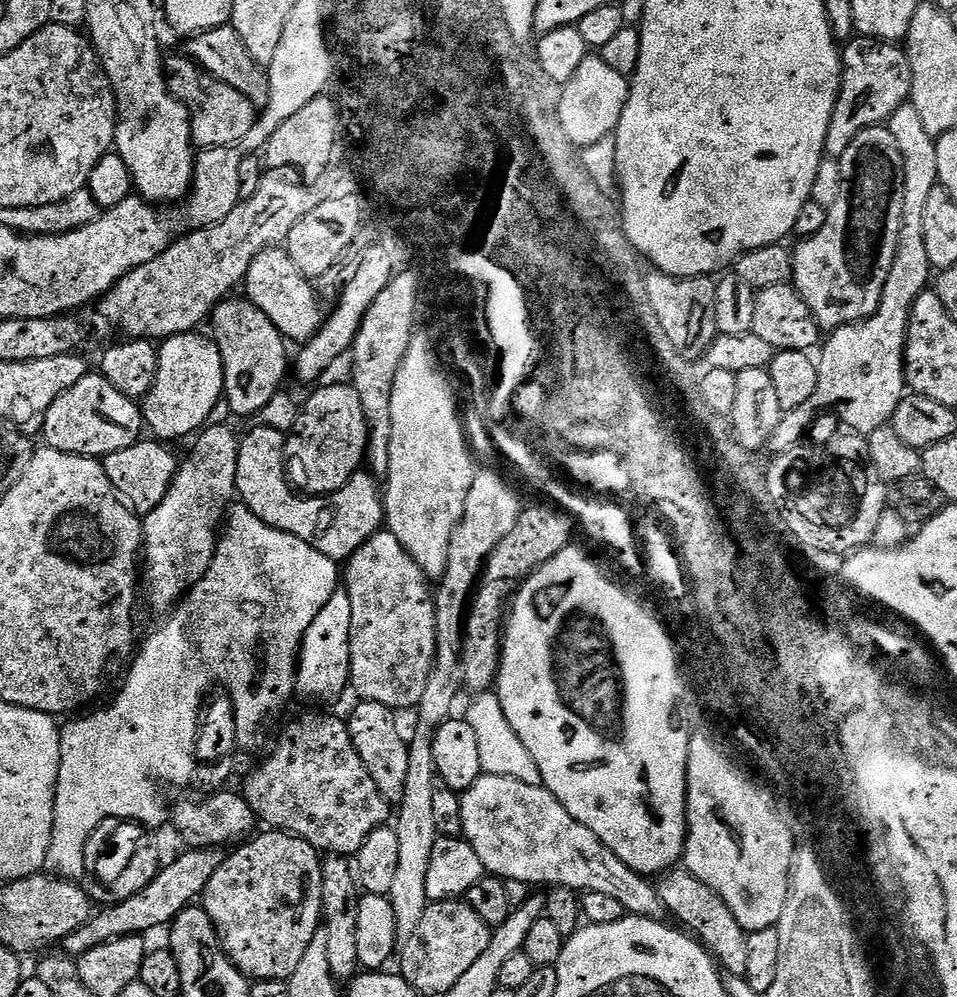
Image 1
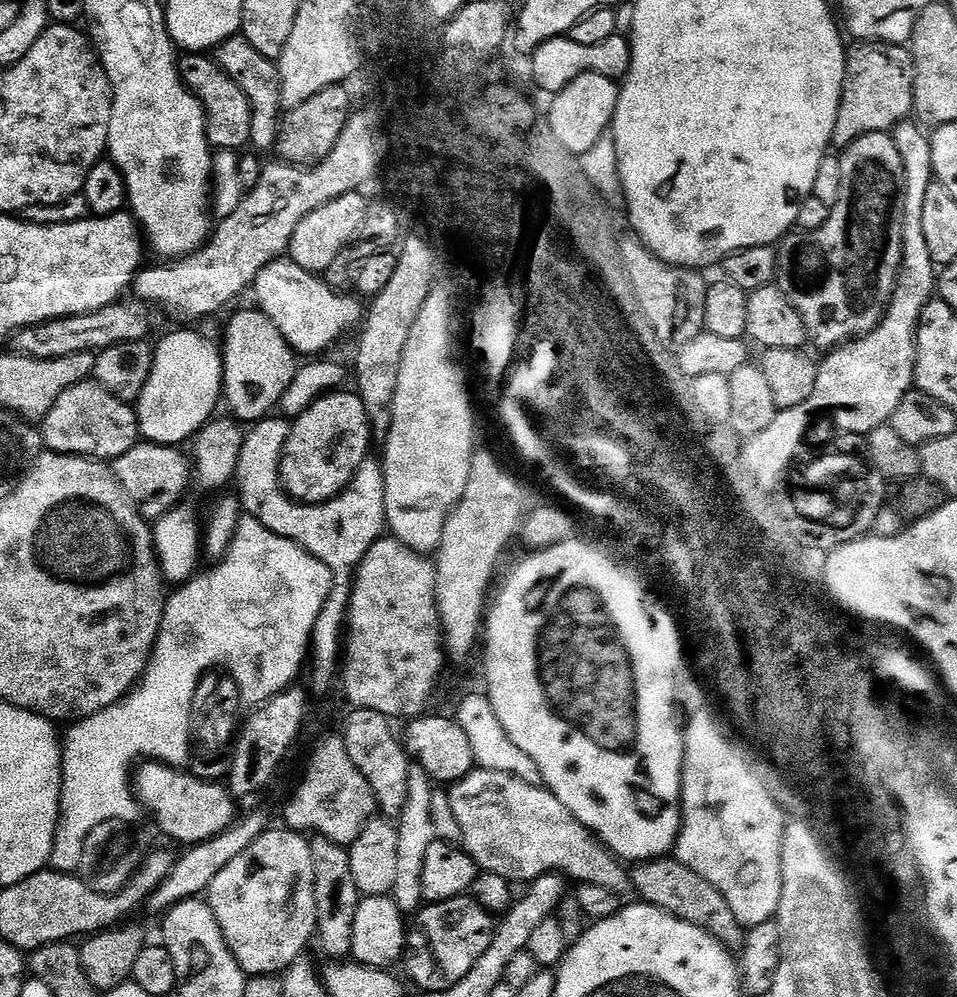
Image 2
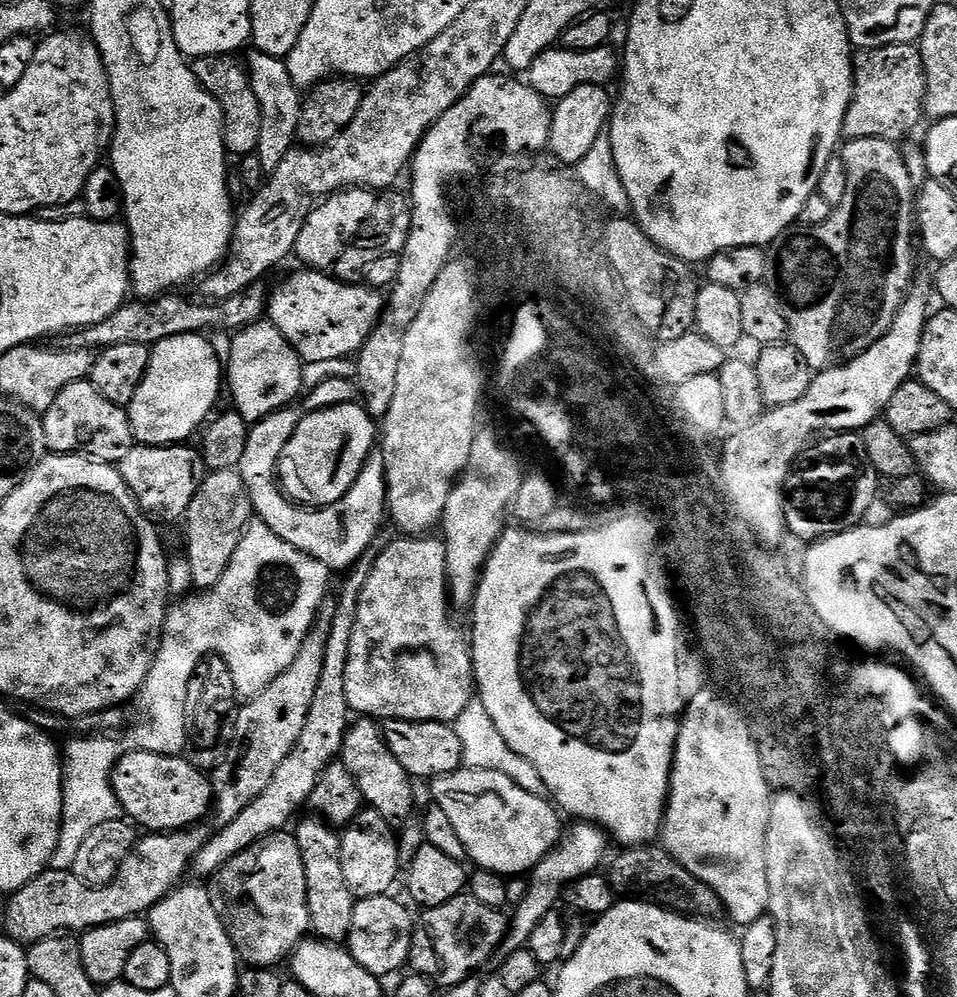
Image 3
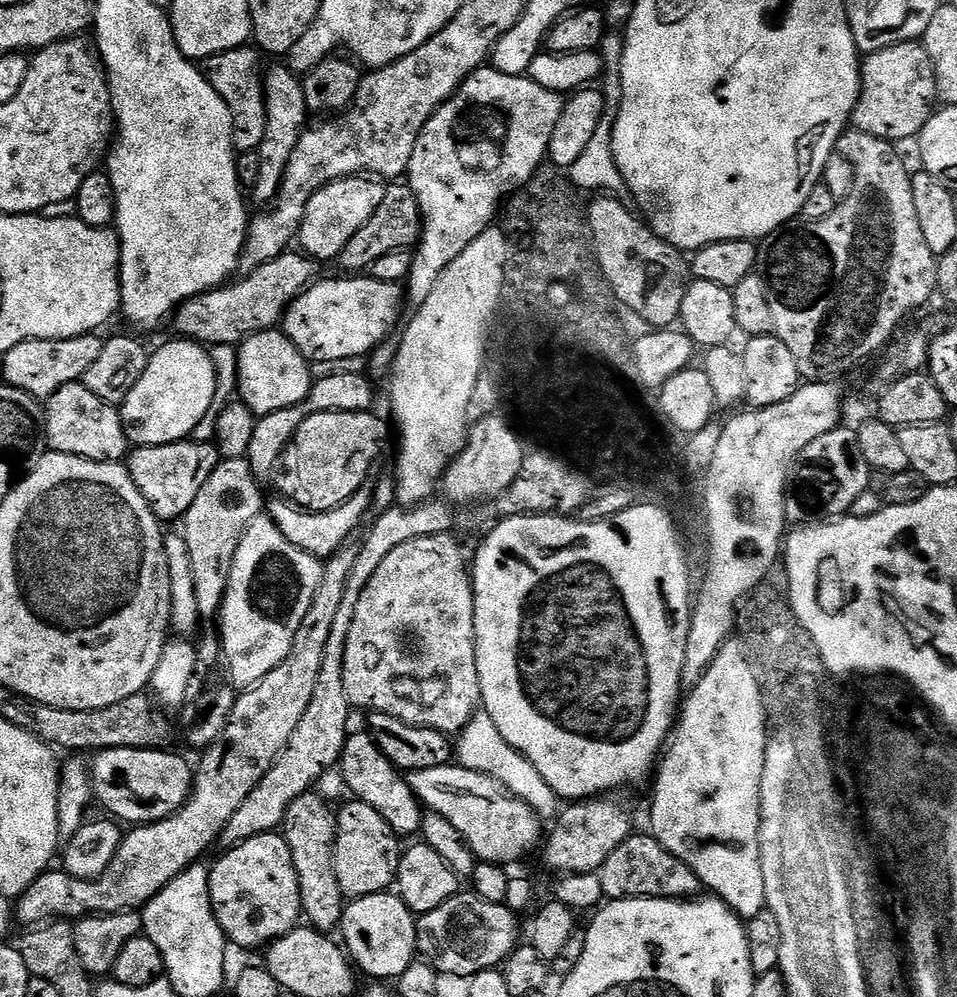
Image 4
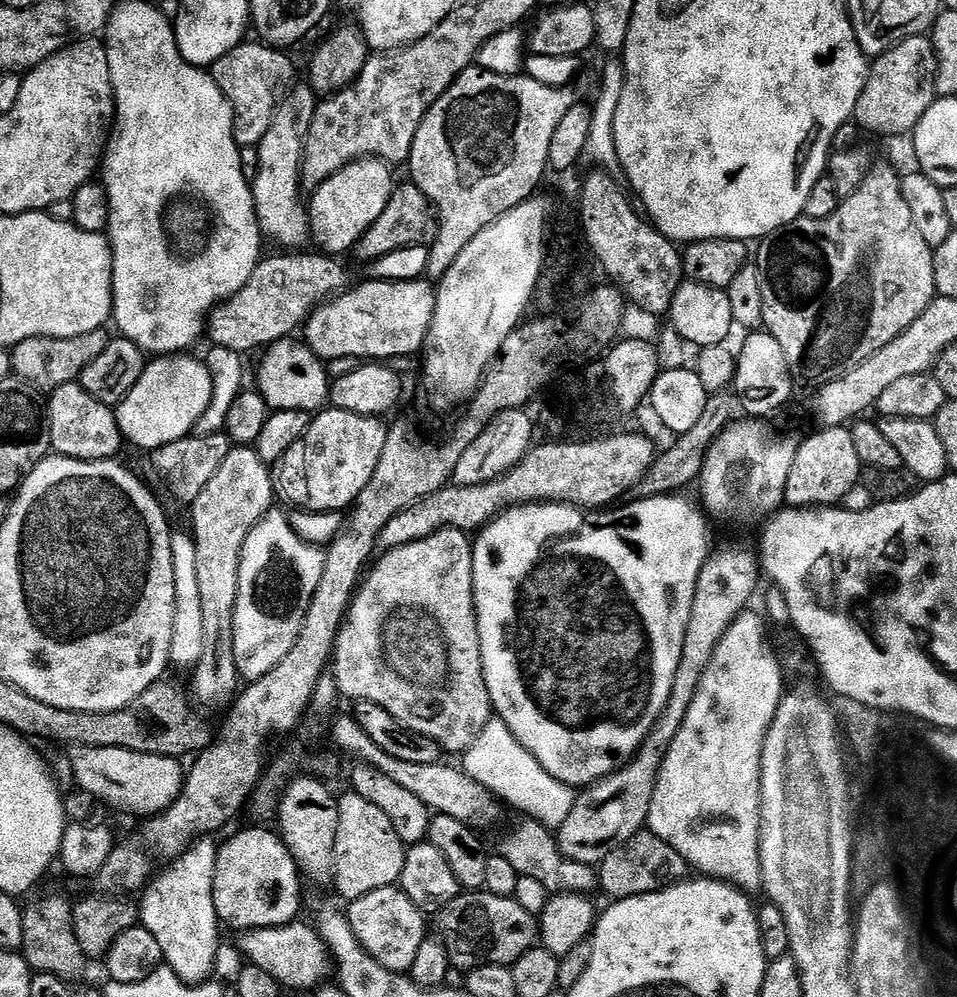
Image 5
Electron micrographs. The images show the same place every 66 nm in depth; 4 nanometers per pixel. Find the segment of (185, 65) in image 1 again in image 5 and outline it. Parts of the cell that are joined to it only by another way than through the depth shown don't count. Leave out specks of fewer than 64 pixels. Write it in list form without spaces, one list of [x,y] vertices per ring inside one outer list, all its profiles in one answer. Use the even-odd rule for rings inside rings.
[[[245,42],[230,50],[230,54],[222,54],[210,69],[218,90],[222,90],[234,110],[234,138],[241,148],[260,145],[276,113],[280,87],[292,76],[292,64],[281,49],[263,42],[255,43]]]

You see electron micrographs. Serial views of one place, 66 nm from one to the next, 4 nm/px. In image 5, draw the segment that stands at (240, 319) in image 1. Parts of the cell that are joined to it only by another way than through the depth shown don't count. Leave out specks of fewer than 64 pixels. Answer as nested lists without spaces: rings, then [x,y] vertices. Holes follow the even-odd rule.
[[[289,338],[268,345],[260,360],[260,373],[256,380],[258,391],[269,409],[280,411],[300,411],[315,414],[329,403],[328,389],[330,377],[325,361],[317,358],[307,343]],[[300,343],[300,344],[299,344]]]

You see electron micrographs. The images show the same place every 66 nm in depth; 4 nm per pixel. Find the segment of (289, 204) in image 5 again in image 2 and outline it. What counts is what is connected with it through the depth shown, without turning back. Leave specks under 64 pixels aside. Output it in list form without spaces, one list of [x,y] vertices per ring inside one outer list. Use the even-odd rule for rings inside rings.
[[[242,34],[232,36],[215,49],[214,59],[219,64],[222,71],[246,94],[246,98],[252,103],[252,138],[251,147],[257,153],[264,154],[264,151],[275,149],[276,140],[280,136],[280,126],[282,123],[282,109],[284,99],[280,89],[280,69],[277,61],[266,58],[266,54],[258,54],[254,46]]]

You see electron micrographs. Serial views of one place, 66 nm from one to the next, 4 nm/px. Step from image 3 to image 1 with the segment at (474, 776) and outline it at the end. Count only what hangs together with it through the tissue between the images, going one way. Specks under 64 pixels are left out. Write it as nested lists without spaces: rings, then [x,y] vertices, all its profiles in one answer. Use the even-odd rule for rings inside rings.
[[[481,774],[474,786],[470,786],[460,796],[460,813],[464,827],[463,839],[468,840],[470,846],[474,846],[477,851],[478,858],[482,858],[485,873],[498,876],[503,881],[526,882],[530,886],[544,884],[543,886],[572,888],[577,894],[610,894],[622,902],[625,913],[641,918],[663,921],[669,915],[655,883],[647,875],[626,866],[618,854],[614,854],[600,841],[594,830],[575,820],[566,806],[562,806],[562,802],[558,802],[558,798],[554,798],[552,791],[545,788],[543,783],[527,784],[518,782],[518,778]]]

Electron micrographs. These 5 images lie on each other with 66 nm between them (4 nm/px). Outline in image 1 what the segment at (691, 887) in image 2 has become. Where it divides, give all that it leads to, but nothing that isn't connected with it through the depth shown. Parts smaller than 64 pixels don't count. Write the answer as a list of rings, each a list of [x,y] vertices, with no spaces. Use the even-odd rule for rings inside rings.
[[[677,866],[663,873],[655,881],[655,886],[669,913],[673,917],[676,915],[681,920],[679,921],[681,925],[692,924],[691,931],[711,949],[715,959],[725,969],[728,967],[733,973],[743,973],[746,933],[742,926],[738,926],[738,918],[730,914],[730,906],[722,902],[719,894],[710,890],[710,886],[706,886],[698,878],[694,878],[694,874],[683,866]]]

